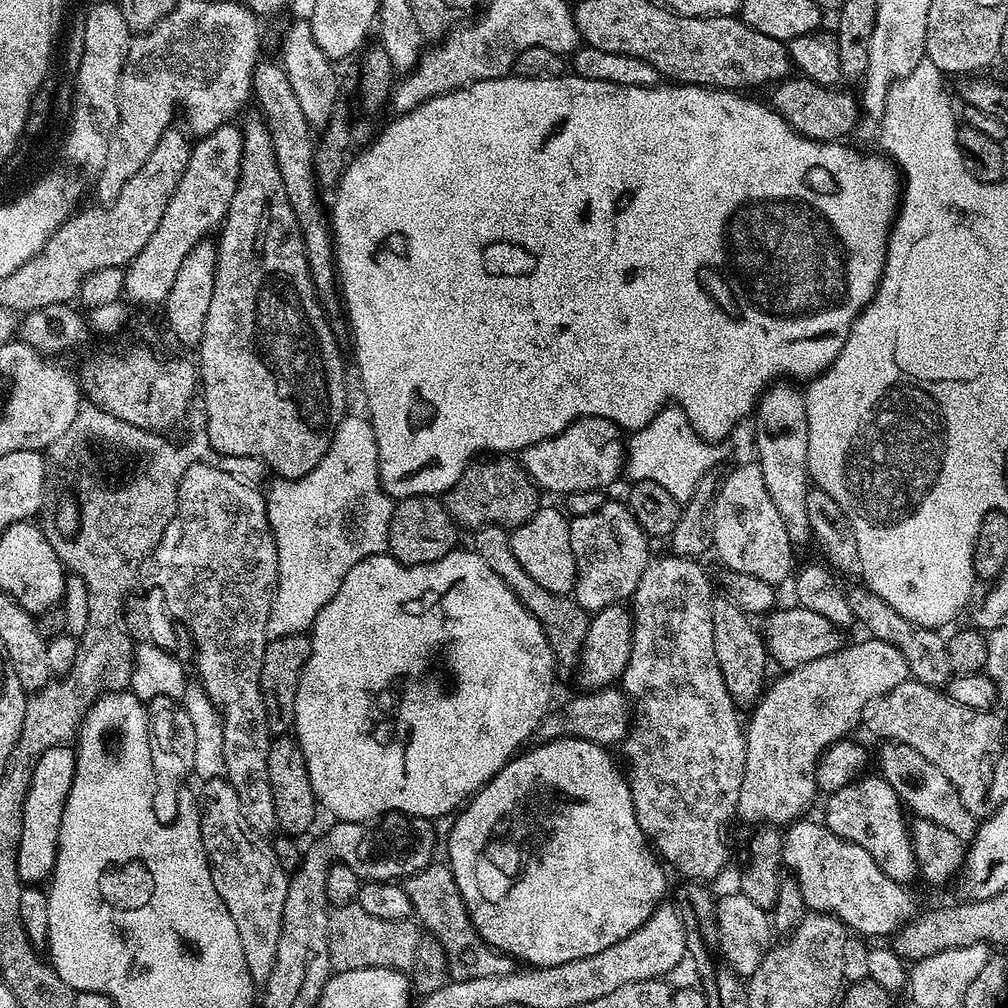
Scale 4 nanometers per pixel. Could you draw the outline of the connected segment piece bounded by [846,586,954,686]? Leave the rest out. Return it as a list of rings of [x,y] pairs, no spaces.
[[[867,586],[859,587],[847,589],[846,608],[853,617],[856,615],[864,623],[864,628],[868,631],[865,633],[871,639],[893,644],[906,658],[911,679],[921,680],[924,684],[933,686],[947,685],[954,675],[950,666],[947,639],[943,635],[940,637],[941,633],[935,628],[923,628],[920,624],[910,622],[902,614],[898,614],[898,610],[894,610],[894,606],[890,606],[890,602],[883,600]]]

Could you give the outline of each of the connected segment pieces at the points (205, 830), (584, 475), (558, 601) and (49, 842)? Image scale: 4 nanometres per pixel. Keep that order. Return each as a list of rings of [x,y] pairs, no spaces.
[[[221,778],[207,781],[203,787],[205,800],[202,800],[200,829],[206,863],[212,867],[214,890],[218,890],[226,902],[226,910],[230,910],[230,918],[234,918],[234,926],[238,926],[238,938],[242,938],[246,966],[253,981],[265,982],[274,970],[274,958],[278,954],[290,876],[278,864],[271,847],[246,822],[234,786]]]
[[[584,416],[549,440],[529,443],[522,463],[537,488],[548,492],[598,492],[619,478],[626,468],[626,440],[614,422],[601,416]]]
[[[488,524],[484,528],[475,529],[474,536],[476,536],[474,550],[484,559],[486,566],[490,566],[490,570],[494,570],[494,574],[498,574],[502,582],[510,586],[510,590],[522,602],[522,606],[526,606],[526,610],[530,610],[530,614],[538,618],[550,642],[552,652],[556,655],[557,665],[561,669],[575,669],[580,663],[580,652],[584,649],[586,642],[590,613],[583,609],[571,595],[554,594],[538,586],[538,582],[534,582],[534,578],[530,578],[530,574],[522,570],[522,562],[514,558],[509,529],[499,528],[497,524]]]
[[[69,745],[51,747],[43,752],[32,768],[31,782],[28,783],[26,798],[23,802],[22,834],[20,835],[16,869],[21,883],[28,886],[47,881],[56,866],[59,848],[62,814],[66,798],[73,786],[76,769],[76,753]]]

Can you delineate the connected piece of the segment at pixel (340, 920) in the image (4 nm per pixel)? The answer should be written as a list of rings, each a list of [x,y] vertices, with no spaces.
[[[355,903],[332,908],[328,918],[328,953],[336,972],[389,968],[407,973],[418,958],[418,942],[421,938],[422,928],[419,923],[411,919],[374,918],[374,914],[366,914],[366,910]]]

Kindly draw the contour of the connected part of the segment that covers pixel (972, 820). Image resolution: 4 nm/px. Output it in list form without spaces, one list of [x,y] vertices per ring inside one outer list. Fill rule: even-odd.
[[[884,742],[881,745],[879,775],[892,787],[894,794],[898,794],[905,809],[909,813],[914,812],[912,814],[921,820],[938,822],[946,830],[958,834],[962,841],[972,841],[976,837],[978,818],[966,810],[954,782],[950,782],[950,778],[946,778],[946,774],[942,774],[934,762],[922,758],[918,750],[895,742]]]

